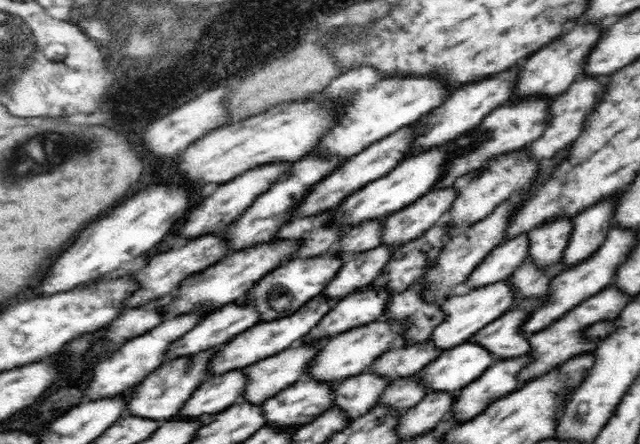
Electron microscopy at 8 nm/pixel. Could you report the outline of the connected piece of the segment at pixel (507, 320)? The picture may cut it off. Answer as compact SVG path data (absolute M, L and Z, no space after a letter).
M542 296L519 301L500 318L483 326L469 342L488 349L496 360L529 354L531 342L523 327L523 321L527 321L527 317L531 317L531 313L539 305L543 305Z

